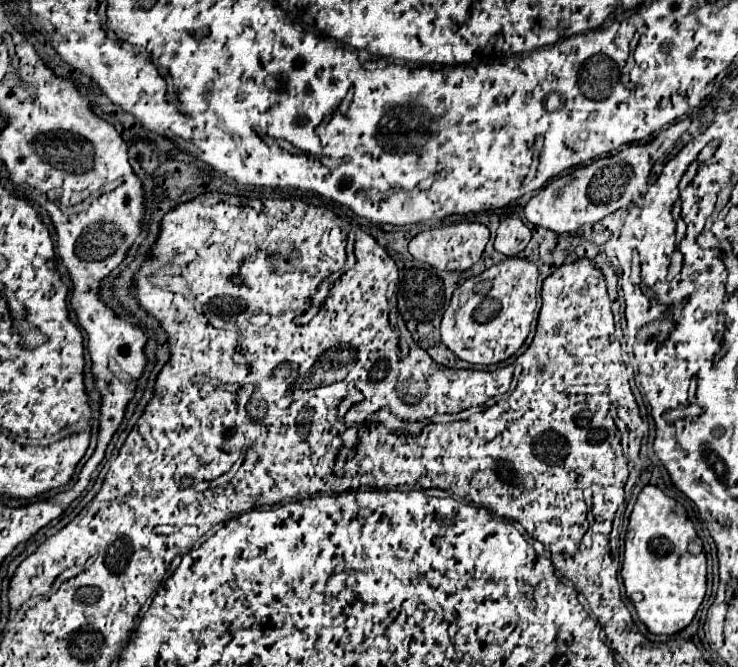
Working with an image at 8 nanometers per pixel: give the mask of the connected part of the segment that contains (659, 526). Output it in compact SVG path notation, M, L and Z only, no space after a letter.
M646 486L634 504L634 510L628 520L628 532L624 538L624 562L622 562L622 580L626 594L634 604L638 618L646 624L652 634L672 636L684 630L696 616L702 598L706 594L706 556L702 542L694 530L694 524L676 512L676 500L666 496L656 486Z

